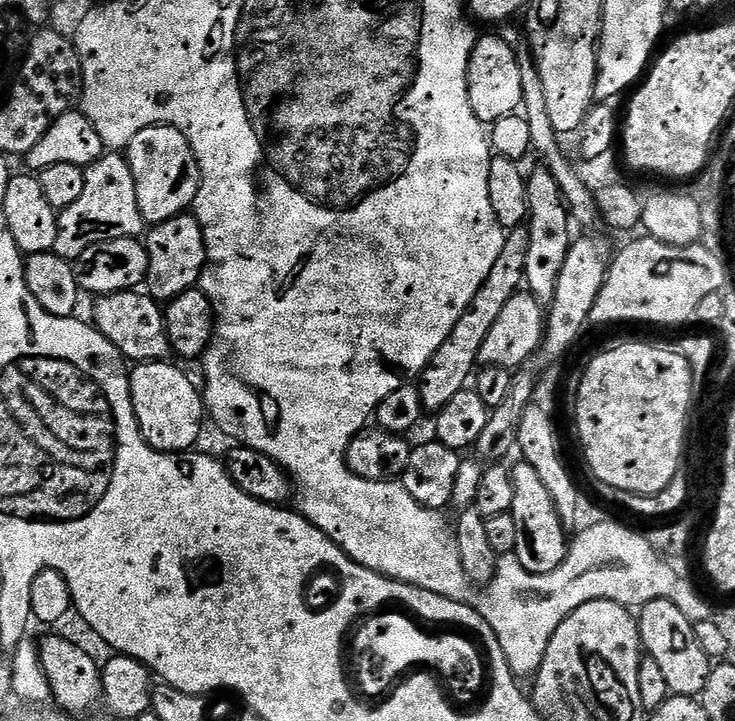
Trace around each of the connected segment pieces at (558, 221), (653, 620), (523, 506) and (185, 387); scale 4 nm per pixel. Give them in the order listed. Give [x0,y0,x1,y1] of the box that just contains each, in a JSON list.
[[524,166,574,305],[638,600,714,697],[511,462,570,574],[128,360,206,454]]

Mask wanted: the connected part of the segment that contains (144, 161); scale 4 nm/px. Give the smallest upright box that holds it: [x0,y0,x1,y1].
[128,124,200,225]

